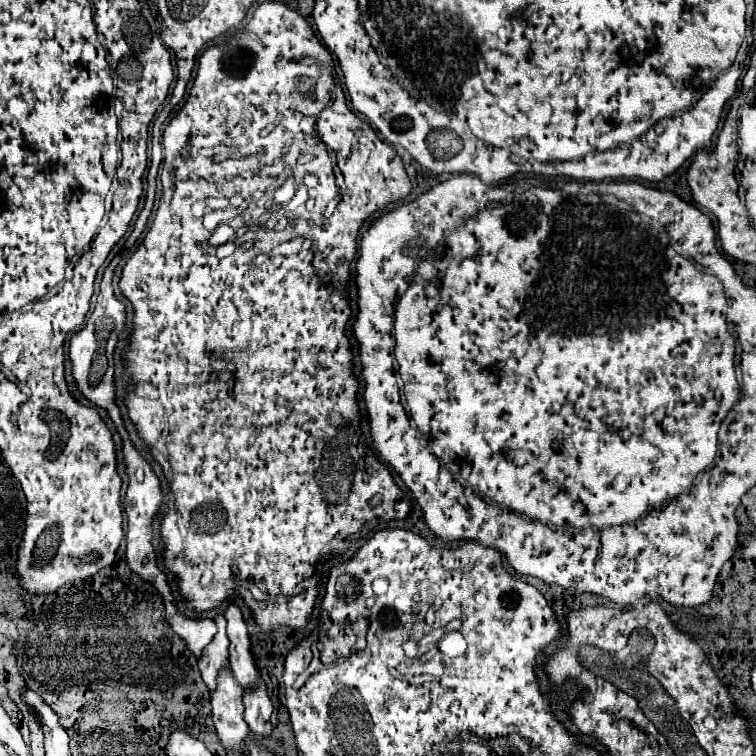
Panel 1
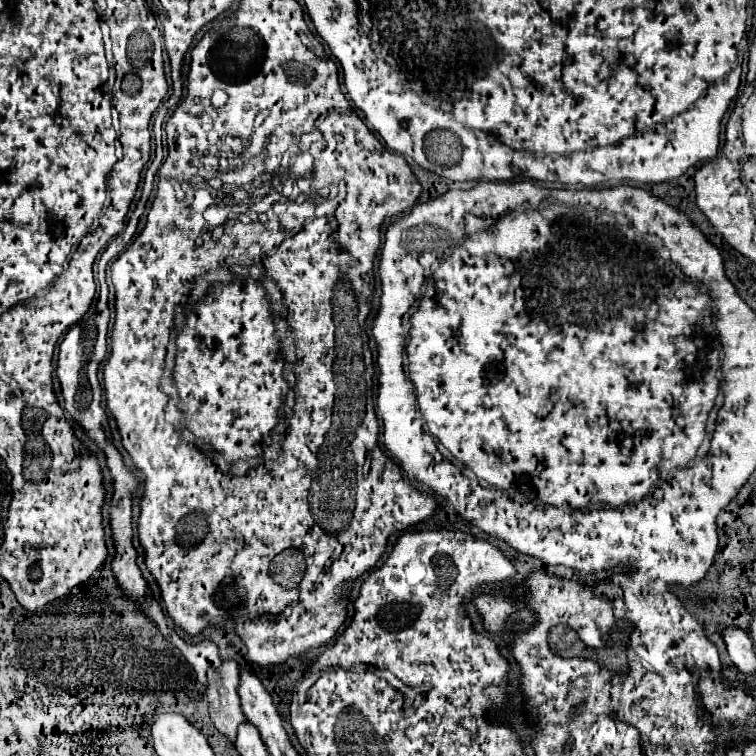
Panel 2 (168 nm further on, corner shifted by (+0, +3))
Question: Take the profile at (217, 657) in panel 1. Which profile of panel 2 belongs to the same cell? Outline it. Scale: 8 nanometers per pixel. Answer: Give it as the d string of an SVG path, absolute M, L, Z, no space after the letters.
M222 660L222 668L214 668L214 672L210 672L206 696L210 702L210 718L214 726L228 740L234 740L238 726L246 720L240 708L238 664L234 660Z

